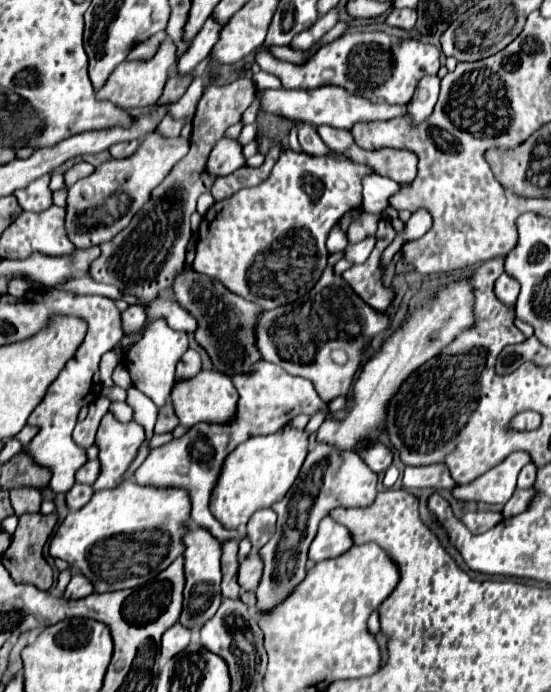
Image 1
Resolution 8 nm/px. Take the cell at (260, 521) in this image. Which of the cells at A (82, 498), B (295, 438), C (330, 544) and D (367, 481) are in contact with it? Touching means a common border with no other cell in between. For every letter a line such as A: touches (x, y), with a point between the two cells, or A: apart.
A: apart
B: touches (253, 515)
C: apart
D: touches (275, 527)

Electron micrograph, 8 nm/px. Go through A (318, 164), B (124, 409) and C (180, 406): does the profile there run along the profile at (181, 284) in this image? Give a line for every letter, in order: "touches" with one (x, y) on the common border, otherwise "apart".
A: touches (227, 288)
B: apart
C: touches (222, 372)

